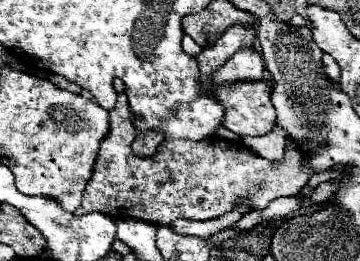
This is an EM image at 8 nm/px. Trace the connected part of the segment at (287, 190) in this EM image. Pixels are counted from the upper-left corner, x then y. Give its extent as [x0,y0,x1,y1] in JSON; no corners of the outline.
[75,92,313,224]

